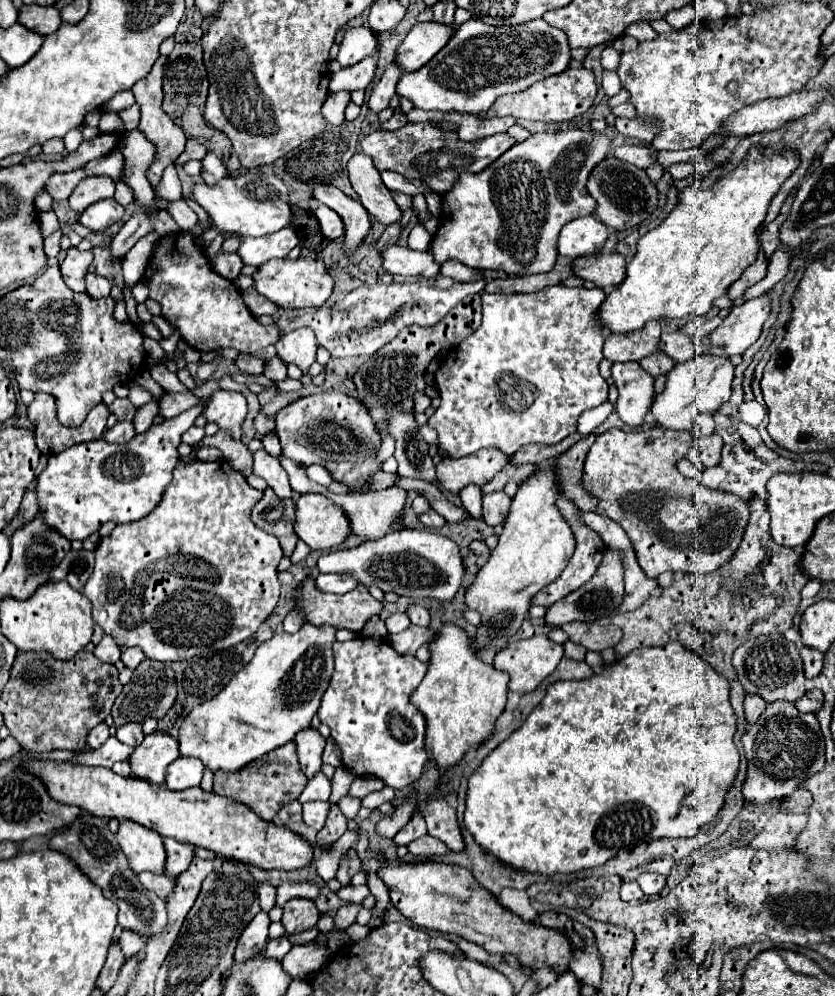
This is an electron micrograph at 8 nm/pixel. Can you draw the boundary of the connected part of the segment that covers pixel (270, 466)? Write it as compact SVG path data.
M263 448L257 450L253 454L253 474L255 476L261 476L271 488L273 492L279 496L279 498L291 498L293 496L293 490L289 486L289 478L287 478L287 472L283 470L283 466L279 464L277 458L269 456Z

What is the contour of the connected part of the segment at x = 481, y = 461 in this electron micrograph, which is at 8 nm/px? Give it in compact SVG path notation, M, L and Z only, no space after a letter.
M483 448L465 458L443 458L437 466L437 478L449 492L459 492L467 484L483 486L509 464L509 456L497 448Z

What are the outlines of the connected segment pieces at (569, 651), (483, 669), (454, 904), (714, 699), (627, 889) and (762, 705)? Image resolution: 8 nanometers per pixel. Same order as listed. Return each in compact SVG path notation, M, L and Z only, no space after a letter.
M565 642L563 648L565 648L565 656L567 658L573 658L573 660L583 660L585 658L585 652L587 652L583 646L579 646L575 642Z
M443 626L441 634L429 648L429 670L411 694L411 702L419 708L427 722L425 750L435 766L445 772L457 766L473 746L483 744L491 736L497 718L505 710L509 676L481 662L469 646L467 634L459 626Z
M443 862L397 866L385 864L385 868L379 870L379 876L385 880L395 908L421 928L457 934L469 942L483 946L491 954L515 954L521 966L531 970L551 968L557 974L563 974L573 958L567 936L563 936L561 942L559 930L523 922L517 914L503 908L497 898L479 886L473 874L461 866Z
M669 642L655 648L639 648L613 666L605 666L599 674L587 680L573 682L553 682L547 688L545 698L527 716L523 726L515 730L503 744L499 744L483 764L469 778L465 826L475 836L475 840L501 862L511 864L517 870L539 872L539 874L569 874L593 866L605 864L617 852L633 850L643 842L653 842L659 838L689 838L697 830L709 824L725 804L725 796L731 790L739 772L739 752L733 744L737 732L737 716L729 702L729 680L721 676L713 666L703 662L695 652L679 642Z
M629 882L629 884L623 884L621 886L621 898L625 902L633 902L633 900L641 900L643 898L643 892L639 888L637 882Z
M747 694L745 696L745 718L749 724L753 724L767 708L767 702L761 698L761 696L751 696Z

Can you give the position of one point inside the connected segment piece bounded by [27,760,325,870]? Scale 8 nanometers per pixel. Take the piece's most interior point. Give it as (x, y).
(226, 827)

